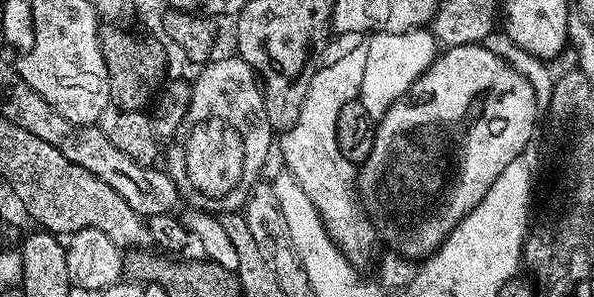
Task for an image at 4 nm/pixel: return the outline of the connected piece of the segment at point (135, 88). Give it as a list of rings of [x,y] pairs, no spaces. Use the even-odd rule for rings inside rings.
[[[101,24],[98,33],[99,49],[106,62],[108,96],[111,104],[123,111],[145,110],[157,96],[166,76],[166,49],[161,39],[140,37],[121,24]]]

